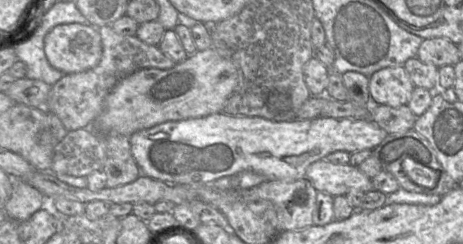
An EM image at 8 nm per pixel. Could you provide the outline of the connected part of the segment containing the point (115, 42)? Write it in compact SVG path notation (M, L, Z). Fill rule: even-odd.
M111 25L98 30L102 42L99 64L86 71L65 74L51 86L48 94L49 111L61 120L67 132L90 127L102 112L107 95L123 78L140 69L170 69L176 64L159 46L146 44L136 36L118 34Z

